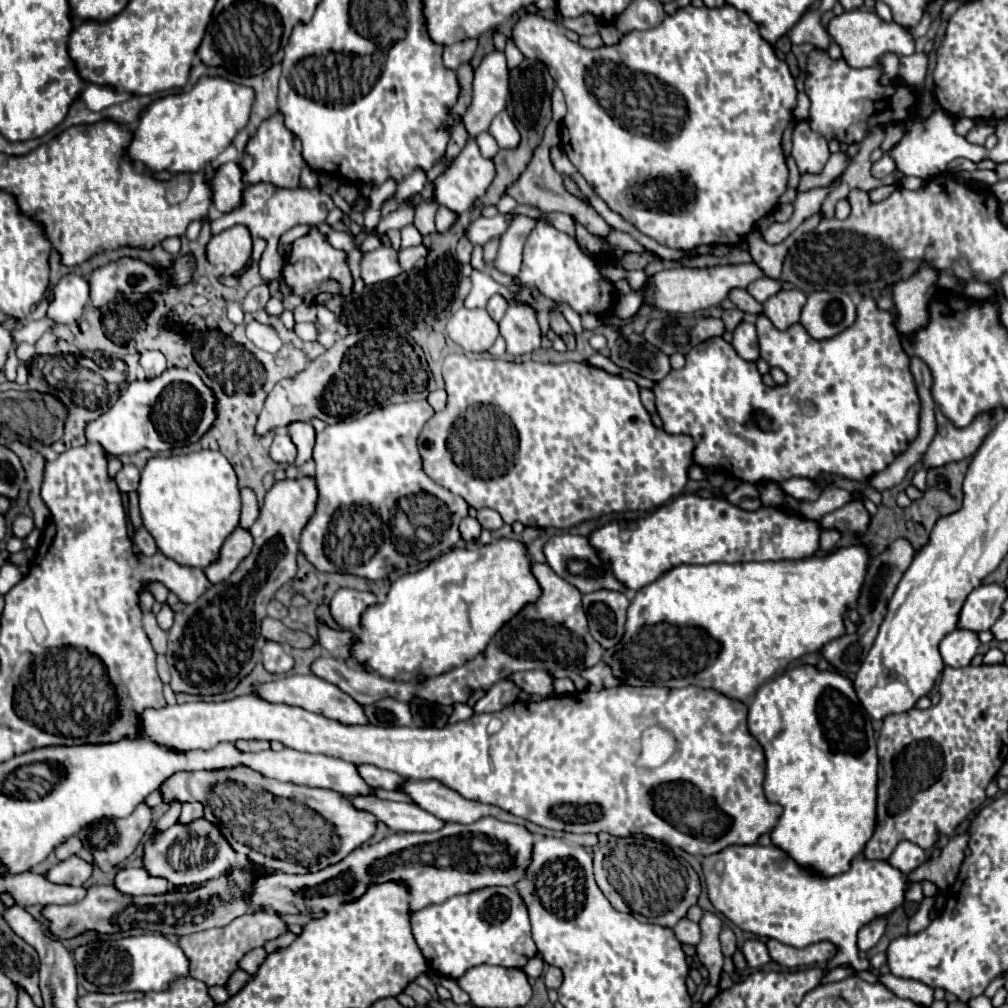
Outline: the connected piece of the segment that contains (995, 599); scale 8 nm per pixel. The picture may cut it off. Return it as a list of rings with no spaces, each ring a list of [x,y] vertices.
[[[981,584],[977,586],[965,600],[959,620],[957,620],[957,630],[971,630],[971,632],[981,632],[989,630],[991,624],[999,618],[999,608],[1003,600],[1007,598],[1007,590],[997,584]]]

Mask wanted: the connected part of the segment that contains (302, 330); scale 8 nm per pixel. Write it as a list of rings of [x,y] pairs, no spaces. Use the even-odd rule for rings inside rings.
[[[307,322],[307,324],[299,324],[295,328],[295,334],[303,340],[303,342],[317,342],[317,328],[313,322]]]

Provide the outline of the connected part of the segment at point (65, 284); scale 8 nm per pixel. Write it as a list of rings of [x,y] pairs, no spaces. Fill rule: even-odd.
[[[77,274],[63,276],[59,284],[53,288],[53,298],[49,300],[47,308],[47,318],[53,320],[53,324],[77,322],[87,304],[87,296],[89,288],[85,278],[79,278]]]

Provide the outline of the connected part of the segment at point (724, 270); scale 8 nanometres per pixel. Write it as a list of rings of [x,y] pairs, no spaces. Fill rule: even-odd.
[[[731,264],[731,266],[713,266],[713,268],[671,268],[655,274],[647,284],[647,302],[669,314],[693,314],[707,310],[723,302],[733,288],[747,288],[753,280],[763,278],[763,270],[755,264]]]

